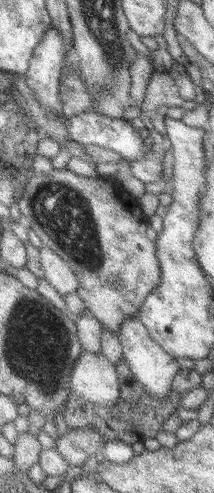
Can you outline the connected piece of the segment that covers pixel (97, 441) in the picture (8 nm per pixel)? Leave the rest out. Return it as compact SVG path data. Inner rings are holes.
M93 429L66 430L60 438L54 438L56 451L67 465L82 466L89 455L100 451L106 441Z

